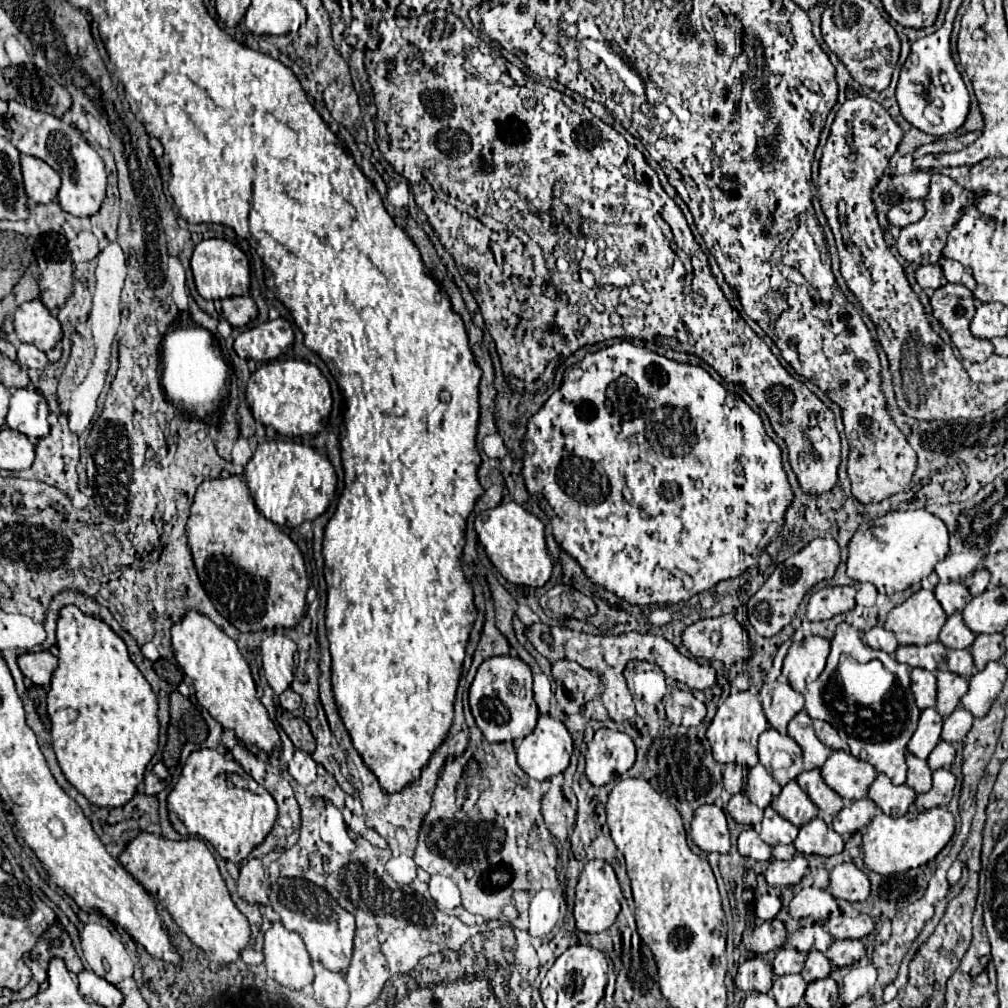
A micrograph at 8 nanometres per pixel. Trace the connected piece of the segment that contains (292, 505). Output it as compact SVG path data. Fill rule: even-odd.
M263 442L257 446L253 458L247 462L245 466L245 478L247 478L247 486L251 492L251 498L255 500L257 510L269 518L271 522L275 522L277 526L301 526L305 520L315 520L317 516L321 516L327 506L331 504L335 490L337 490L337 476L333 470L333 464L321 456L317 450L297 444L297 442Z

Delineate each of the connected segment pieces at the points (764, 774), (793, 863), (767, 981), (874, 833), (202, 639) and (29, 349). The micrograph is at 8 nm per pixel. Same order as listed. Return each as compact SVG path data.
M757 764L755 768L749 770L745 794L747 794L749 800L755 802L761 810L765 810L779 792L781 792L781 786L773 780L773 776L771 776L761 764Z
M799 854L793 860L771 860L765 878L771 886L795 886L801 882L807 870L807 860Z
M755 956L745 960L735 976L735 986L743 992L755 990L755 992L769 992L771 990L771 978L773 978L773 968L763 956Z
M913 806L905 816L891 818L879 812L863 830L863 862L877 874L899 874L933 860L955 832L955 818L947 806L917 812Z
M187 612L187 616L171 628L173 650L179 666L191 678L197 702L209 710L209 714L231 730L245 746L255 746L263 754L271 754L281 748L279 732L267 714L267 708L255 696L255 682L247 660L241 656L235 640L219 630L207 616L199 612Z
M19 344L17 362L25 368L45 368L49 364L47 354L39 350L35 344Z

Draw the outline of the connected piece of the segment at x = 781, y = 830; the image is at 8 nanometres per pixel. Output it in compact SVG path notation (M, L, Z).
M773 808L765 810L763 816L763 824L761 824L761 840L769 846L777 846L777 844L791 844L797 838L799 828L793 826L789 820L781 818Z

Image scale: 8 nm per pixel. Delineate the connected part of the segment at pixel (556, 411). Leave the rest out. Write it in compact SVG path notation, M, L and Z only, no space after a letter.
M629 340L585 354L581 362L569 368L565 372L563 384L527 420L525 438L529 438L535 446L535 452L523 460L525 486L529 494L541 498L541 506L547 508L555 540L581 564L591 582L637 606L675 604L681 600L685 602L691 596L713 588L721 580L737 578L739 574L743 574L757 560L759 540L763 538L767 524L775 520L779 526L783 526L785 512L791 506L793 498L787 474L781 464L781 448L767 436L761 416L751 410L745 400L735 398L733 406L729 406L727 390L705 368L669 360L657 352L651 352L649 348L635 346Z

